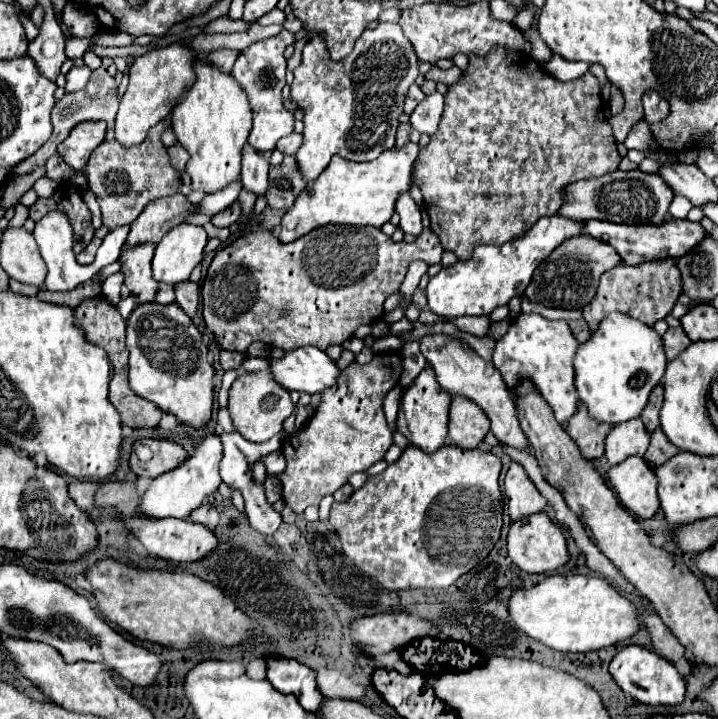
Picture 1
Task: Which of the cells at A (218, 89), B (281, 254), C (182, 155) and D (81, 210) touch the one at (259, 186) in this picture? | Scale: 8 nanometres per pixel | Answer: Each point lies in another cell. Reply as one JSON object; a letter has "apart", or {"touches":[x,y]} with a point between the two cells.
{"A":{"touches":[240,160]},"B":"apart","C":"apart","D":"apart"}

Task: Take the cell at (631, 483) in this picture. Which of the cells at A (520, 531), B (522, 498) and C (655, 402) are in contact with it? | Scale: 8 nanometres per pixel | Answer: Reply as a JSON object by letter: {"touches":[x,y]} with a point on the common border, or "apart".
{"A":"apart","B":"apart","C":"apart"}

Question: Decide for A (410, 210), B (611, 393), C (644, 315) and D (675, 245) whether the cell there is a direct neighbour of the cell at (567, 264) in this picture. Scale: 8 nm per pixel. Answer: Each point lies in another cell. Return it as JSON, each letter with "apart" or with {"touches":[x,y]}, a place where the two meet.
{"A":"apart","B":"apart","C":{"touches":[598,283]},"D":{"touches":[605,242]}}

